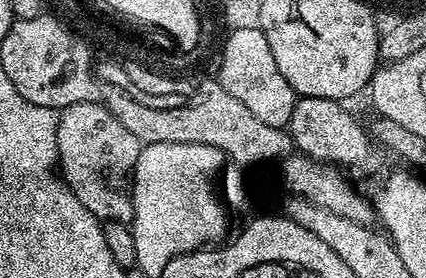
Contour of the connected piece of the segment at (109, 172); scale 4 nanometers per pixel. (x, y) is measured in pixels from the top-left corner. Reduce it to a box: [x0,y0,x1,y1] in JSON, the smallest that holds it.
[55,102,143,224]

